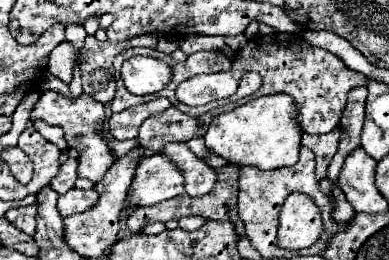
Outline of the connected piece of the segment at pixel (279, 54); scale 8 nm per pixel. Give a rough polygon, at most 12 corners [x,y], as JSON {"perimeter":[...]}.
{"perimeter":[[296,34],[254,36],[236,54],[284,92],[308,134],[338,126],[368,76]]}

